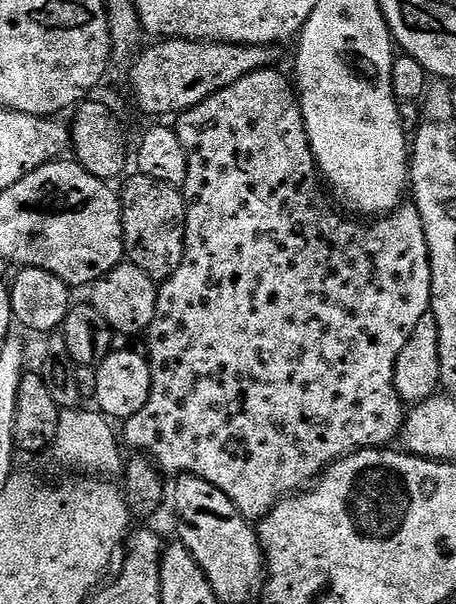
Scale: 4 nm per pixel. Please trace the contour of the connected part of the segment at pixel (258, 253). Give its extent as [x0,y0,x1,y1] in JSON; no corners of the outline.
[123,70,433,517]

